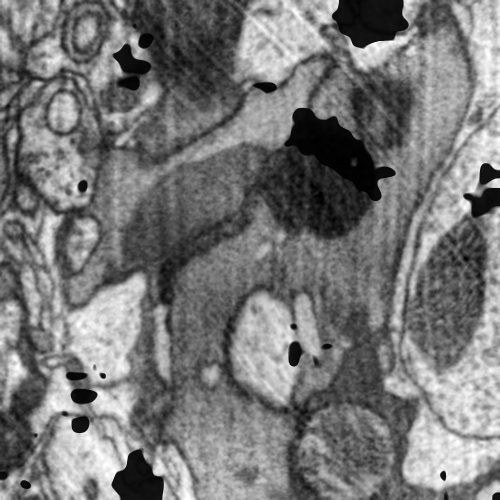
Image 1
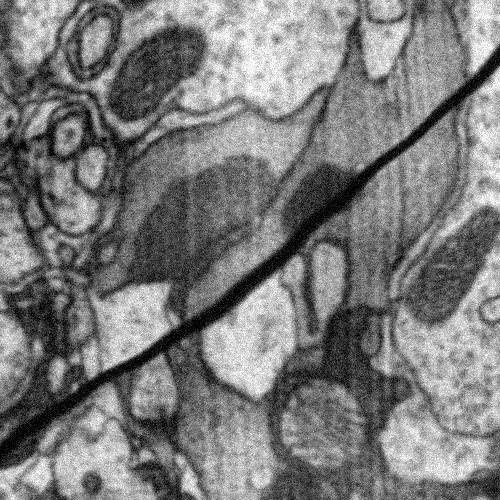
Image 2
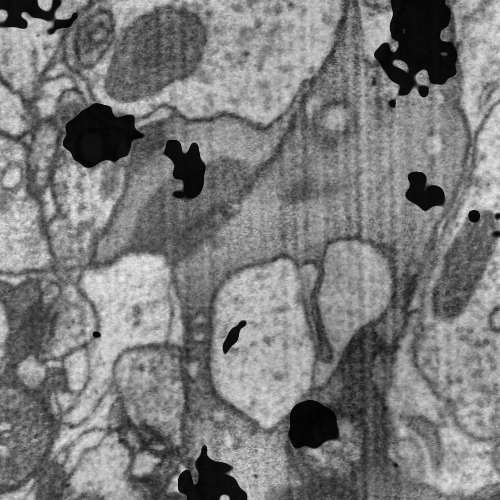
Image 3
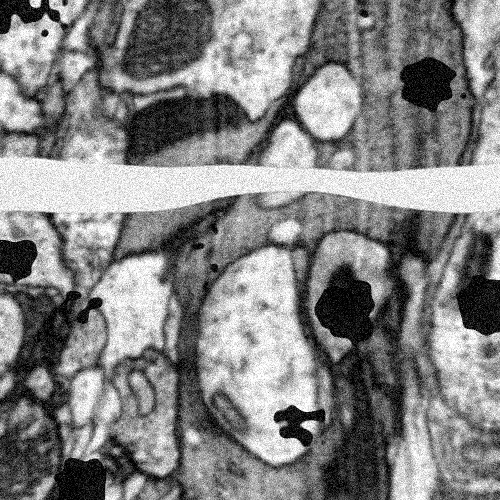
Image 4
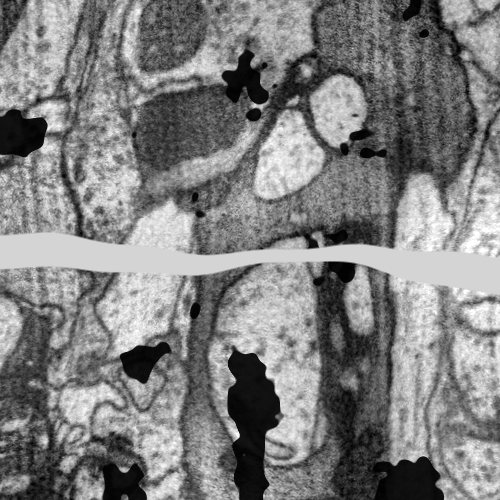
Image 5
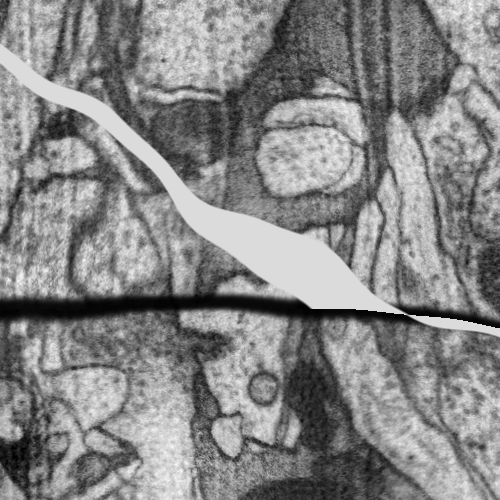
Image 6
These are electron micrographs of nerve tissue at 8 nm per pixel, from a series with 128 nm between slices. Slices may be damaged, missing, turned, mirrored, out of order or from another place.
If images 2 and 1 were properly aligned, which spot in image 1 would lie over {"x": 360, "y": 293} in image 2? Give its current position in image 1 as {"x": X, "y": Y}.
{"x": 365, "y": 321}

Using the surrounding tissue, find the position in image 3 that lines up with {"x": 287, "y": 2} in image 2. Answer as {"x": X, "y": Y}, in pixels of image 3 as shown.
{"x": 277, "y": 0}

